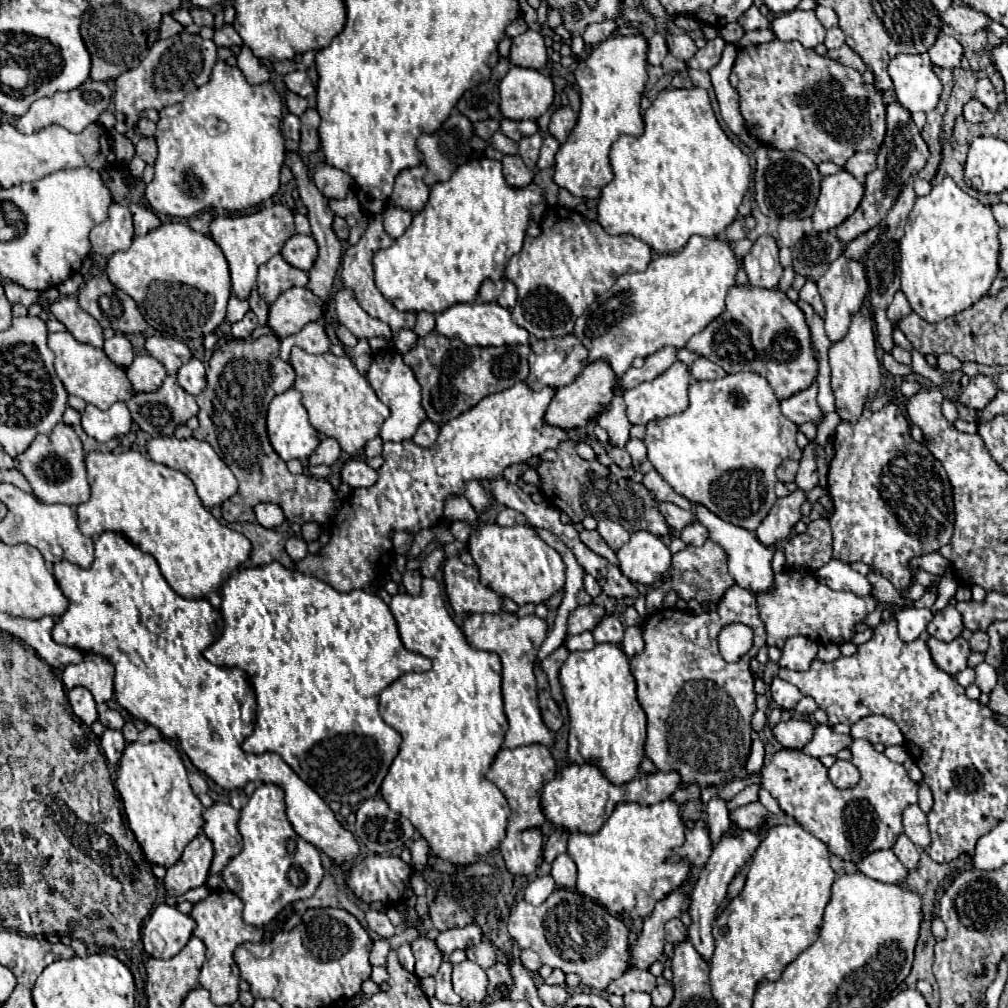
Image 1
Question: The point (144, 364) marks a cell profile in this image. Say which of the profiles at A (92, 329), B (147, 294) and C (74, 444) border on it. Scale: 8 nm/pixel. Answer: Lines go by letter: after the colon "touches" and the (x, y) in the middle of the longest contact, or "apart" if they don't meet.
A: apart
B: apart
C: apart

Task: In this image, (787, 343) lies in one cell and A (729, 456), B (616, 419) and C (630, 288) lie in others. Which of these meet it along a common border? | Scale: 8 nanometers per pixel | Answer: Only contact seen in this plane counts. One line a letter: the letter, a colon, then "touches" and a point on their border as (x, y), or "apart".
A: touches (758, 374)
B: apart
C: touches (715, 317)

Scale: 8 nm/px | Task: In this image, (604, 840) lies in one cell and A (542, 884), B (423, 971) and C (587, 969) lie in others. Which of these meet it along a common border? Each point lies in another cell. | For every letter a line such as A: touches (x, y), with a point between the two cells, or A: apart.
A: apart
B: apart
C: touches (596, 901)

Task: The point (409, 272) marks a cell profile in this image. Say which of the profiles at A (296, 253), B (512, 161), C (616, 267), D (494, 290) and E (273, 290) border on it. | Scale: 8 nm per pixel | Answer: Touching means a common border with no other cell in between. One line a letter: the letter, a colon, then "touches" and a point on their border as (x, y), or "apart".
A: apart
B: touches (507, 182)
C: touches (513, 255)
D: touches (483, 281)
E: apart

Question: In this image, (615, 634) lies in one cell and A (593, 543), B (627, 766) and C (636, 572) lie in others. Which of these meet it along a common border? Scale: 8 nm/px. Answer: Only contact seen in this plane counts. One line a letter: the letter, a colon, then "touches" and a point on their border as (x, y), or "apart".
A: apart
B: touches (609, 642)
C: apart

